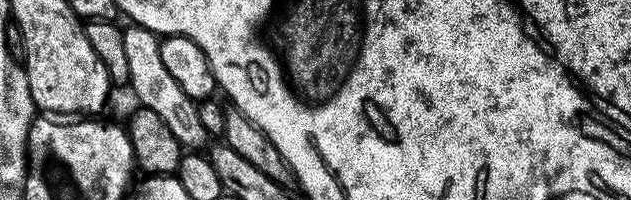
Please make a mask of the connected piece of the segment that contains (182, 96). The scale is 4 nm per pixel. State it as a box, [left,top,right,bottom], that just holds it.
[122,24,209,149]

